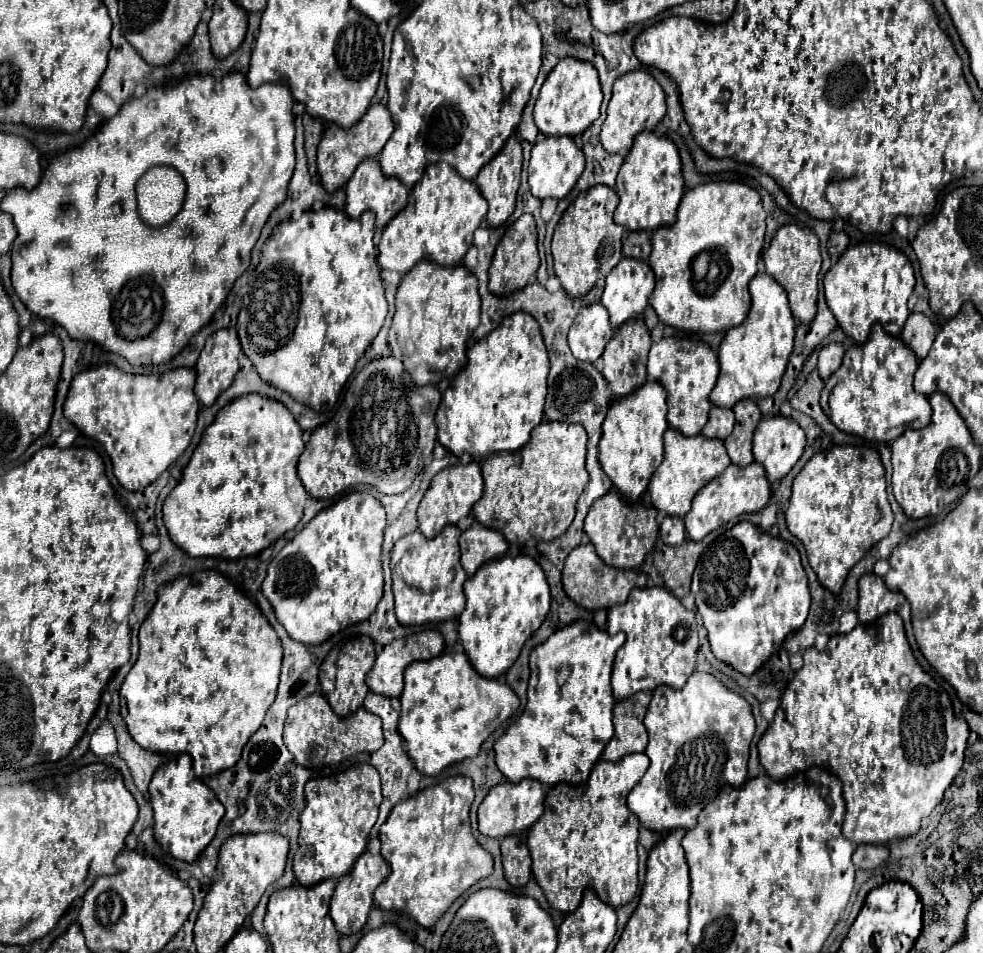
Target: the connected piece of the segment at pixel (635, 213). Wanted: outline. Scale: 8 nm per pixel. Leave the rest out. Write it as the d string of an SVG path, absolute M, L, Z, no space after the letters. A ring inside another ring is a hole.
M648 130L638 134L618 172L616 182L616 192L620 196L620 204L614 212L616 224L624 226L626 230L656 230L676 222L676 210L684 194L684 178L680 170L678 148L672 140L656 136Z

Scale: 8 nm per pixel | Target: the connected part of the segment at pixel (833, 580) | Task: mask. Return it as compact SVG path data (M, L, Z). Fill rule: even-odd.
M834 446L814 454L794 478L790 504L784 516L790 534L804 544L808 562L820 584L832 594L838 594L850 568L870 546L882 540L892 526L880 454L866 446Z

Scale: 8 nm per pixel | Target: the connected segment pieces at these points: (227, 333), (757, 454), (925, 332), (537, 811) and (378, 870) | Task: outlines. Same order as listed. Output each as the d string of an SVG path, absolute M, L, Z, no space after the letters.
M222 328L208 340L196 362L194 392L202 406L212 406L216 398L232 384L240 370L240 340L234 328Z
M766 416L754 432L754 462L764 466L770 482L778 482L800 460L804 446L804 430L792 418Z
M912 312L910 318L906 320L904 328L902 328L900 338L902 338L902 342L906 346L910 346L914 350L918 360L922 360L928 354L928 350L932 348L932 344L934 344L936 326L924 314Z
M522 780L518 784L512 784L512 782L496 784L478 808L480 834L490 836L490 838L506 838L510 834L520 834L542 816L544 798L546 794L542 790L542 784L538 784L538 780Z
M364 852L356 860L352 872L338 880L338 884L334 888L334 896L330 900L330 916L332 916L332 920L336 924L336 930L340 934L356 934L356 932L362 930L362 926L366 924L368 912L372 908L372 902L374 902L372 894L388 878L388 874L390 874L390 866L380 854L374 856L370 852Z

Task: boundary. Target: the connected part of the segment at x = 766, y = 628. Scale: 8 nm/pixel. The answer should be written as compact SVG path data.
M738 522L704 550L692 576L692 594L696 596L696 610L702 616L714 656L748 676L762 668L782 648L784 638L804 624L810 608L808 578L798 550L790 542L770 536L750 522Z

